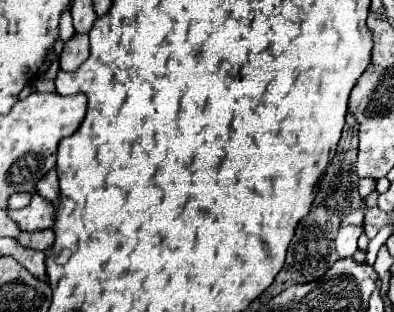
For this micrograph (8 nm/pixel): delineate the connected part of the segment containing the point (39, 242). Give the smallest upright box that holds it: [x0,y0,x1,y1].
[18,228,54,250]

